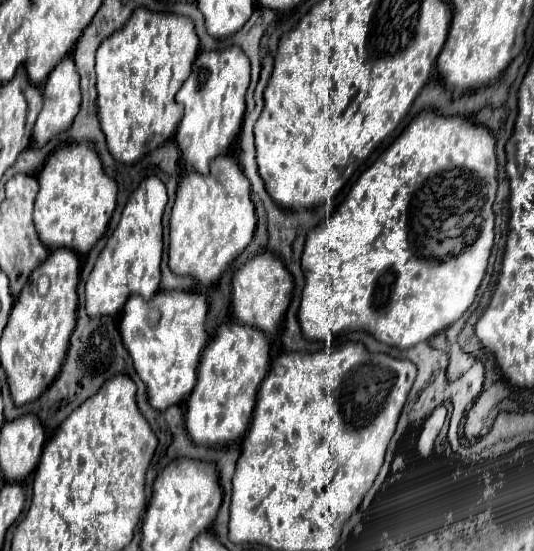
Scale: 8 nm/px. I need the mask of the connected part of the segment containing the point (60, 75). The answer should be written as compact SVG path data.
M65 57L49 75L43 87L45 105L37 117L33 131L33 145L43 147L55 135L63 133L71 127L79 105L81 105L81 89L79 75L71 57Z

